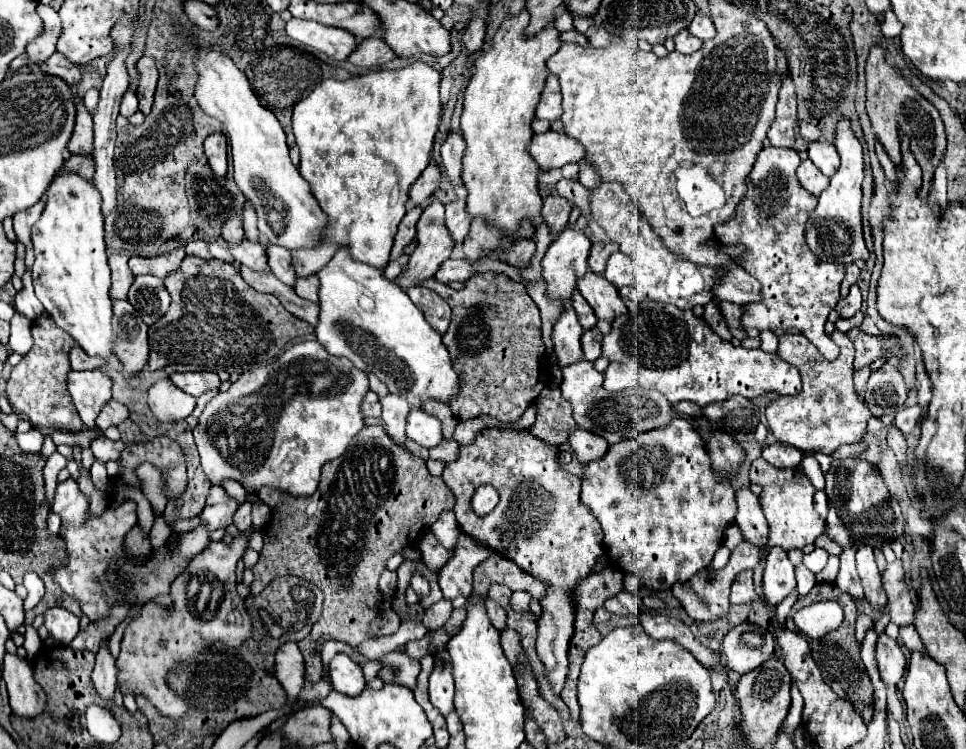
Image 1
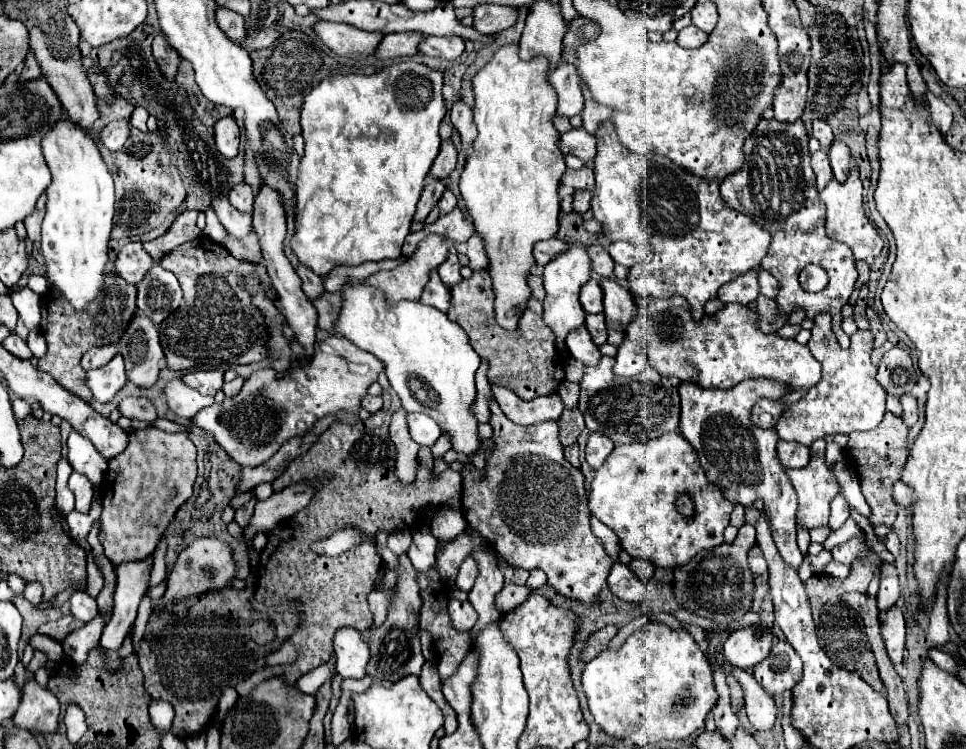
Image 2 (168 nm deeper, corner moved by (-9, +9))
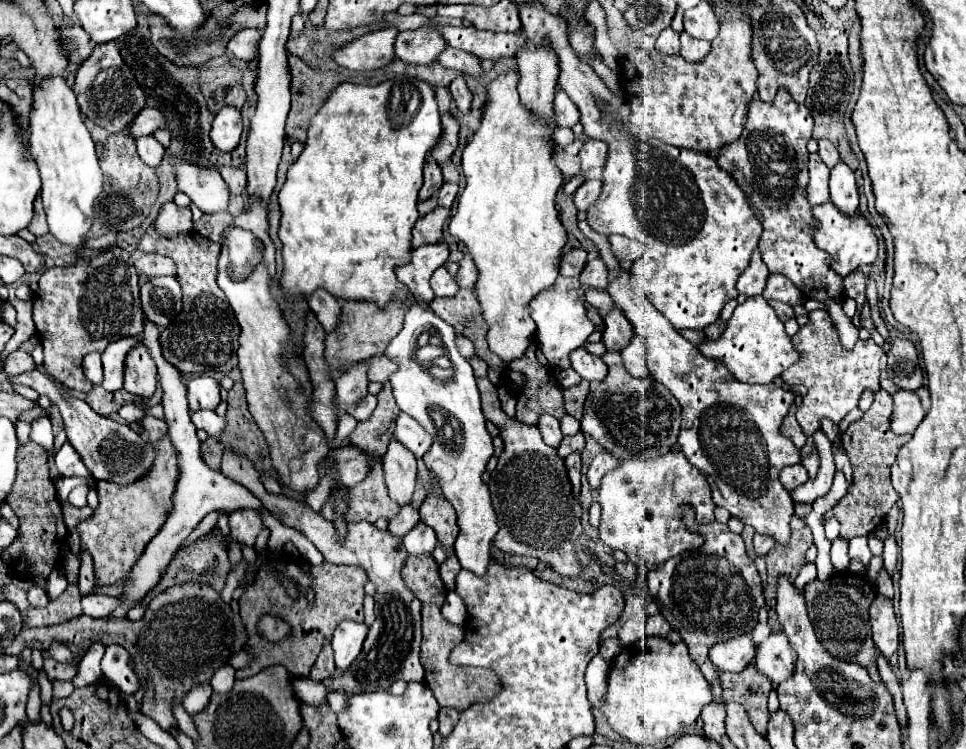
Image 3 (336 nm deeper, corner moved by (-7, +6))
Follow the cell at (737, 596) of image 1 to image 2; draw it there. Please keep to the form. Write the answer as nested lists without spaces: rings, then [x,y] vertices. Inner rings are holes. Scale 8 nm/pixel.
[[[757,545],[749,551],[749,569],[751,569],[753,577],[759,577],[759,575],[763,575],[767,571],[767,563],[765,563],[765,559],[763,559]]]

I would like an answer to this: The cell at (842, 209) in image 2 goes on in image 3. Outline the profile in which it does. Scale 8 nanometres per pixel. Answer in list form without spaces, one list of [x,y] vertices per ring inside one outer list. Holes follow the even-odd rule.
[[[831,202],[815,206],[813,208],[813,218],[819,222],[817,232],[813,236],[815,244],[819,250],[827,252],[831,258],[831,268],[839,274],[839,276],[847,276],[855,270],[859,270],[861,266],[873,264],[877,258],[877,238],[873,234],[873,228],[869,226],[869,222],[857,214],[855,218],[849,218],[845,214],[841,214]]]

